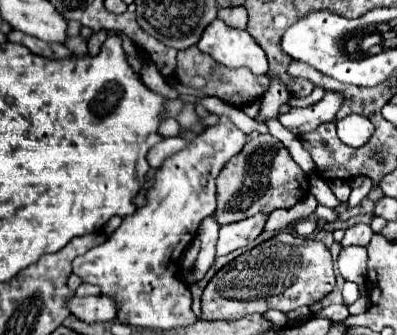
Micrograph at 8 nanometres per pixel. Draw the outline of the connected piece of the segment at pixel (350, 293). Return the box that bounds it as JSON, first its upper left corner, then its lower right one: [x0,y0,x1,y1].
[343,281,359,305]

